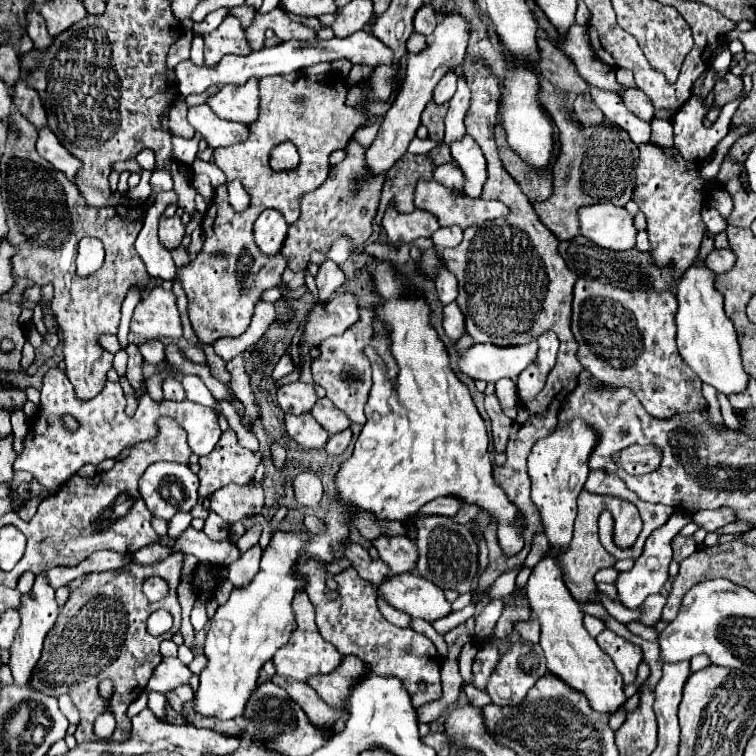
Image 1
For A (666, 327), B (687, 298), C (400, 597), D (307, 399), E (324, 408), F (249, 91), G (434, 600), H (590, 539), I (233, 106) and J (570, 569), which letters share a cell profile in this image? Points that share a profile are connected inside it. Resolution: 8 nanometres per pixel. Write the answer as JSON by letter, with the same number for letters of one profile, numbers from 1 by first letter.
{"A":1,"B":2,"C":3,"D":4,"E":5,"F":6,"G":3,"H":7,"I":6,"J":7}

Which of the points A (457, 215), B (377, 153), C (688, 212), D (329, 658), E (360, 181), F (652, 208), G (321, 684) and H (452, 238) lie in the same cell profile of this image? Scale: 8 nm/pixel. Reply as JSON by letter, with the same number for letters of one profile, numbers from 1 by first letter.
{"A":1,"B":2,"C":3,"D":4,"E":5,"F":3,"G":6,"H":7}

